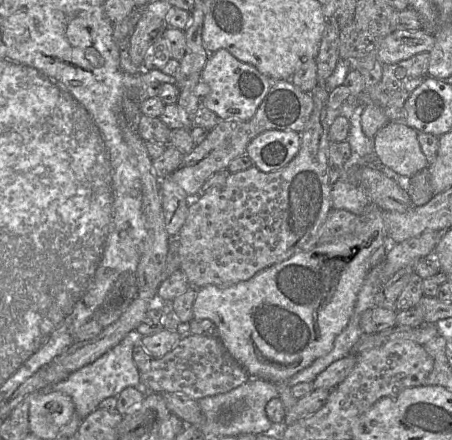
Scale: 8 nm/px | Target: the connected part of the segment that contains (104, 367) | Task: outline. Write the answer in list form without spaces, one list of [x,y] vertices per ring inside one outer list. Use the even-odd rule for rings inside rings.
[[[128,336],[118,345],[107,351],[101,357],[78,370],[70,373],[66,378],[50,385],[46,390],[55,390],[69,395],[75,405],[75,414],[84,418],[95,409],[101,401],[108,397],[115,397],[127,387],[138,389],[140,371],[132,358],[132,349],[137,342],[137,336]]]

